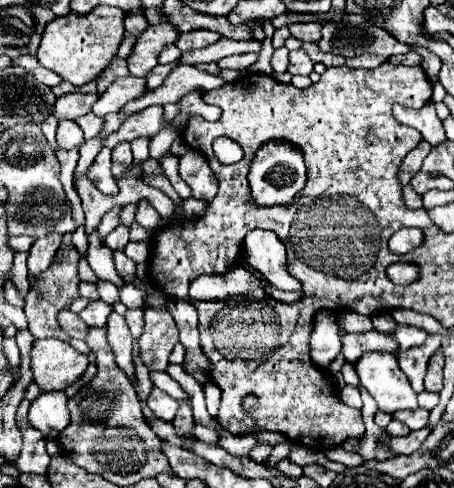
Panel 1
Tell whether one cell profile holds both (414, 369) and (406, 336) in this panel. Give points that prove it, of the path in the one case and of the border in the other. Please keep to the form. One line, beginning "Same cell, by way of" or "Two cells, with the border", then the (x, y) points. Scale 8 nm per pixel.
Two cells, with the border (398, 352), (400, 353), (400, 351), (406, 351), (406, 349), (422, 345), (429, 334)

